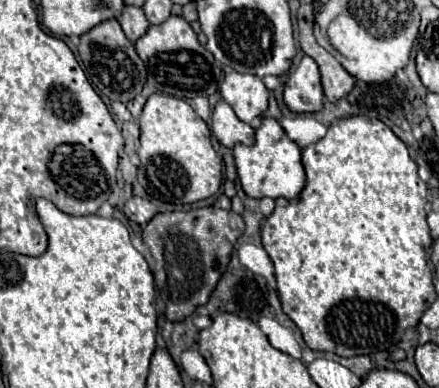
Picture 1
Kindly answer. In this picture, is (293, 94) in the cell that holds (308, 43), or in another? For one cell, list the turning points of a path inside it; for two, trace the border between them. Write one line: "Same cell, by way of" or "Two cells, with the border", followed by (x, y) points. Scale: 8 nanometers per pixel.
Two cells, with the border (305, 54), (314, 59), (318, 64), (325, 101)

